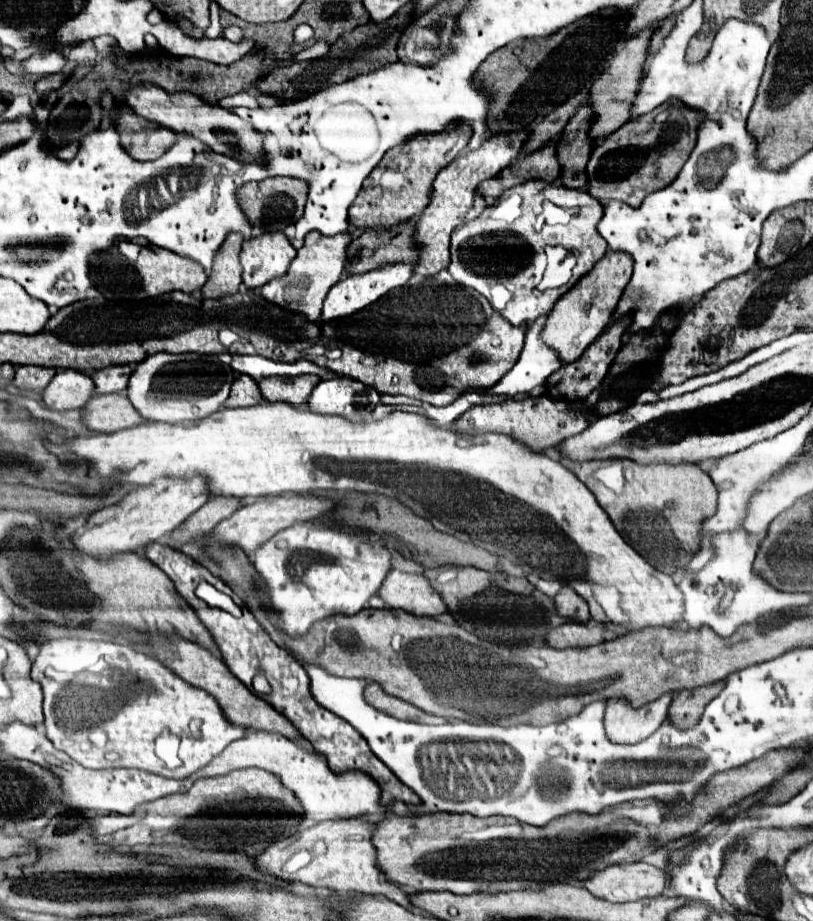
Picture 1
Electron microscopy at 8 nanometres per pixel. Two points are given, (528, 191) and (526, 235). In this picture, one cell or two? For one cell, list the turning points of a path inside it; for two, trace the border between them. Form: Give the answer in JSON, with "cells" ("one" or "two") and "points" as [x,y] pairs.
{"cells":"one","points":[[527,213]]}

